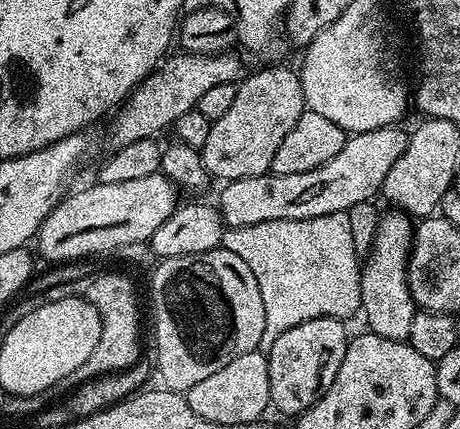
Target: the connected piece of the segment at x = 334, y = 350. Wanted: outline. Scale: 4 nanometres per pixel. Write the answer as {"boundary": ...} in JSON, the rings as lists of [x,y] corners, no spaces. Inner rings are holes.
{"boundary":[[[319,317],[298,323],[290,331],[282,331],[278,339],[266,350],[270,371],[270,405],[280,413],[305,413],[312,404],[334,383],[338,367],[346,355],[350,333],[344,330],[345,322],[339,317]]]}

